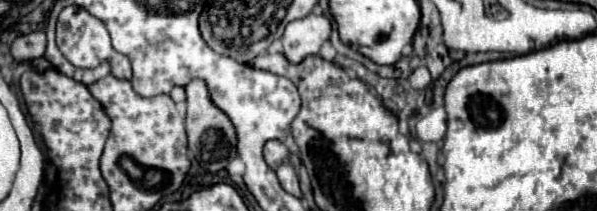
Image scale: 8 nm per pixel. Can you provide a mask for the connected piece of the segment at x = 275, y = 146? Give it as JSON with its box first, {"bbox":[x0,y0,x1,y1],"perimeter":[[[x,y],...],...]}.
{"bbox":[264,140,290,170],"perimeter":[[[270,140],[264,144],[264,160],[272,170],[276,170],[282,162],[286,162],[288,154],[290,154],[288,148],[278,140]]]}

